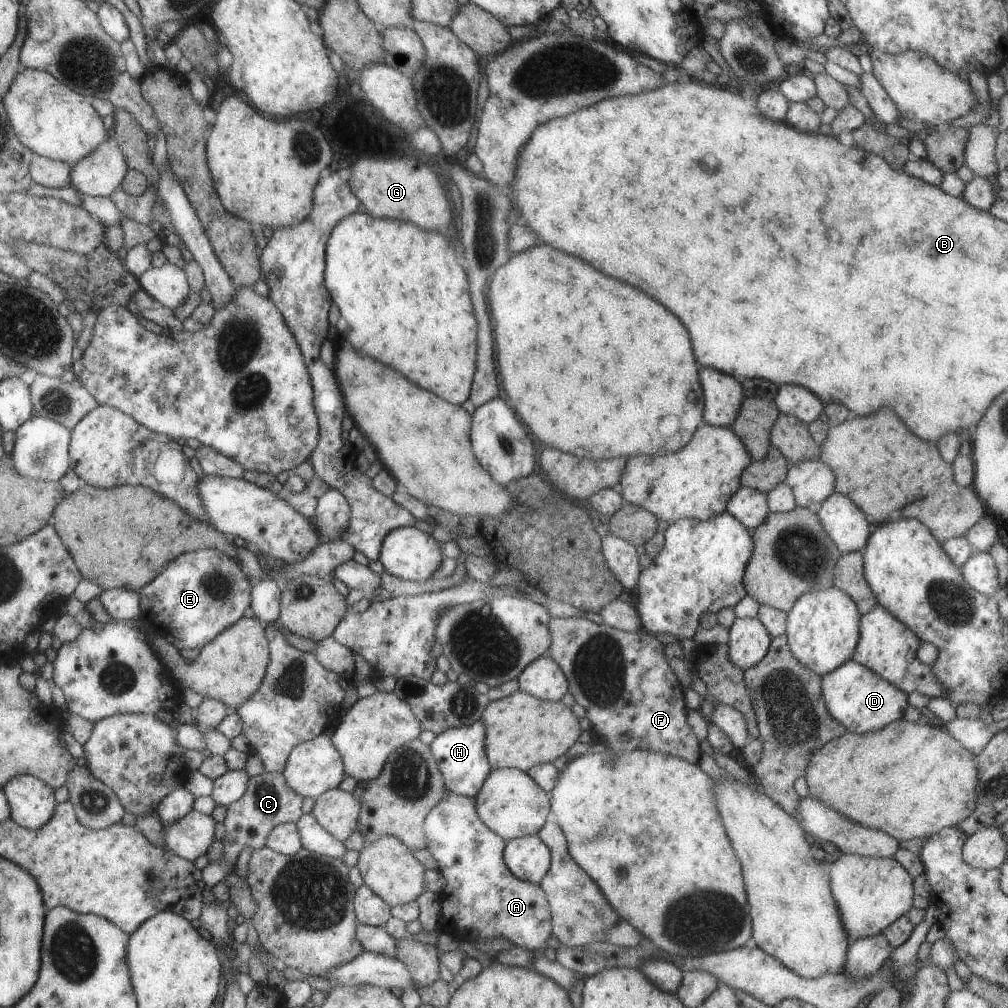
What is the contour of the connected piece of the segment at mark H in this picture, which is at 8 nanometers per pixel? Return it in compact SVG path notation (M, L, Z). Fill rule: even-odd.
M482 720L467 727L445 730L432 742L431 749L441 770L445 787L452 793L465 797L475 797L482 788L488 774L493 769L485 751L485 726Z

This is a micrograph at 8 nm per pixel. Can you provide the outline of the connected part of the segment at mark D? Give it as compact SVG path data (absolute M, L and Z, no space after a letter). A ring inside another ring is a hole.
M853 659L821 677L827 709L834 720L845 726L848 733L863 735L879 731L891 722L902 719L908 708L909 700L903 690Z

